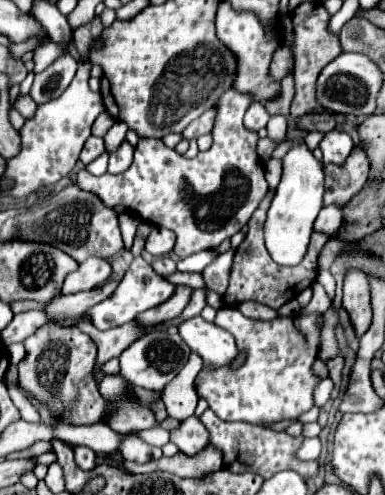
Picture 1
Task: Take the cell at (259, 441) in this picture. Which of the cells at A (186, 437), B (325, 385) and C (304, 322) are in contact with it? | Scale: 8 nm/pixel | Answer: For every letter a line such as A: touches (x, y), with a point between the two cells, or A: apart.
A: touches (206, 429)
B: apart
C: touches (236, 421)

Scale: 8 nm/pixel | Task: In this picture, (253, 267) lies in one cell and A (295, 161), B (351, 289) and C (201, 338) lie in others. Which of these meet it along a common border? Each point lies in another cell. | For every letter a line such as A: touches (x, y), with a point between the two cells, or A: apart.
A: touches (266, 246)
B: apart
C: apart

